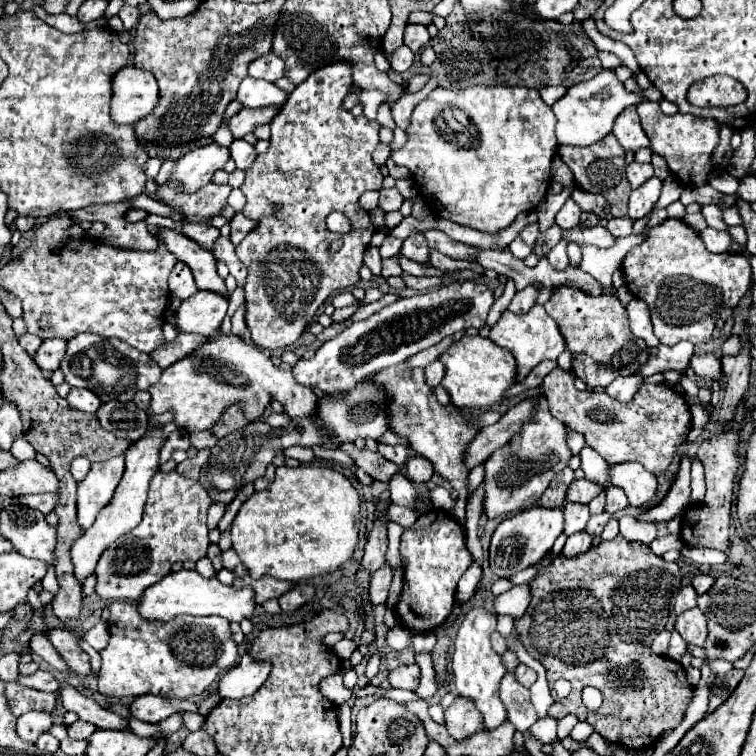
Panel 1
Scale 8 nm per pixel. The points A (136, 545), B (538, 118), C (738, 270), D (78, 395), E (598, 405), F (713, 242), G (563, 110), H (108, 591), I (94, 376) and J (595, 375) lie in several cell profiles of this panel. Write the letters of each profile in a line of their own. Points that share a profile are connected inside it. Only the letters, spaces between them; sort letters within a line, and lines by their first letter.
A H
B
C
D
E
F
G
I
J

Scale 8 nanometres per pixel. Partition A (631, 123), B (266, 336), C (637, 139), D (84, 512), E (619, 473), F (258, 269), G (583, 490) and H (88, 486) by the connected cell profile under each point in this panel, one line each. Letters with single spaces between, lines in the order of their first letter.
A C
B F
D H
E
G

